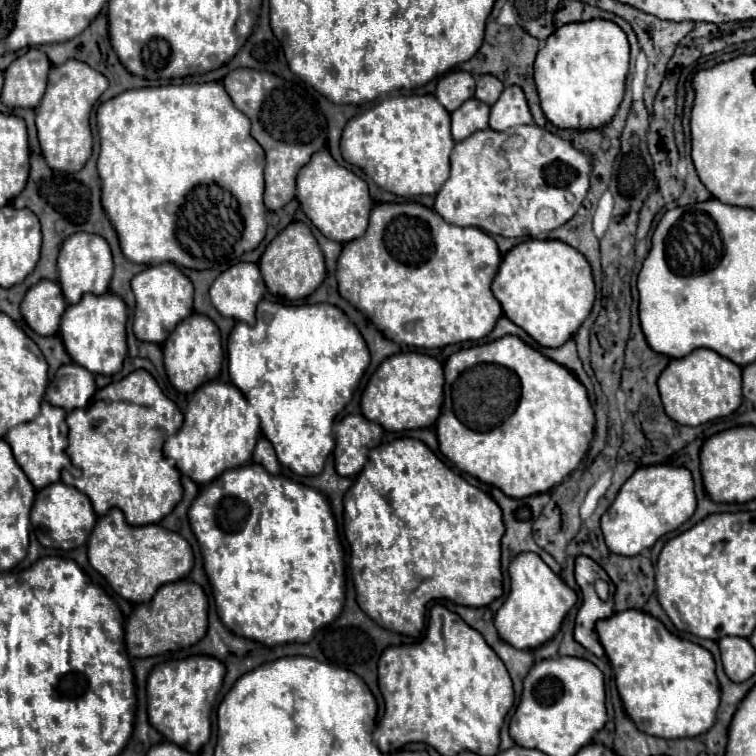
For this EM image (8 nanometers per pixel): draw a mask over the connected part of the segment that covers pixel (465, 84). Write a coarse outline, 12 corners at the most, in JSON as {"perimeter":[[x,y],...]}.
{"perimeter":[[453,70],[439,78],[435,98],[447,112],[473,98],[475,80]]}

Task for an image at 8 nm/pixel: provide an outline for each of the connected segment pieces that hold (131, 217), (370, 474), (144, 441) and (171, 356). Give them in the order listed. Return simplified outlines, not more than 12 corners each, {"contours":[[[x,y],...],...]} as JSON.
{"contours":[[[221,82],[97,108],[127,260],[259,246],[265,152]],[[415,438],[345,494],[357,604],[425,606],[503,594],[497,502]],[[135,370],[67,414],[67,486],[157,524],[183,414]],[[203,314],[163,344],[169,382],[183,394],[217,378],[221,334]]]}

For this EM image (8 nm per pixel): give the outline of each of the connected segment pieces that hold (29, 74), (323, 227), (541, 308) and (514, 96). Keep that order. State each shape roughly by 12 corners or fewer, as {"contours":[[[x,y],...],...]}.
{"contours":[[[27,50],[5,70],[1,102],[37,108],[51,62]],[[329,150],[297,174],[297,200],[339,244],[365,234],[367,184]],[[557,240],[509,250],[491,290],[545,348],[595,300],[589,262]],[[519,86],[503,90],[491,106],[489,128],[503,132],[531,124]]]}

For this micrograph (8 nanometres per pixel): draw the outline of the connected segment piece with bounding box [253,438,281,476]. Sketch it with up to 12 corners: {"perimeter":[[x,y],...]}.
{"perimeter":[[259,438],[253,462],[265,466],[269,474],[279,476],[273,446],[267,438]]}

